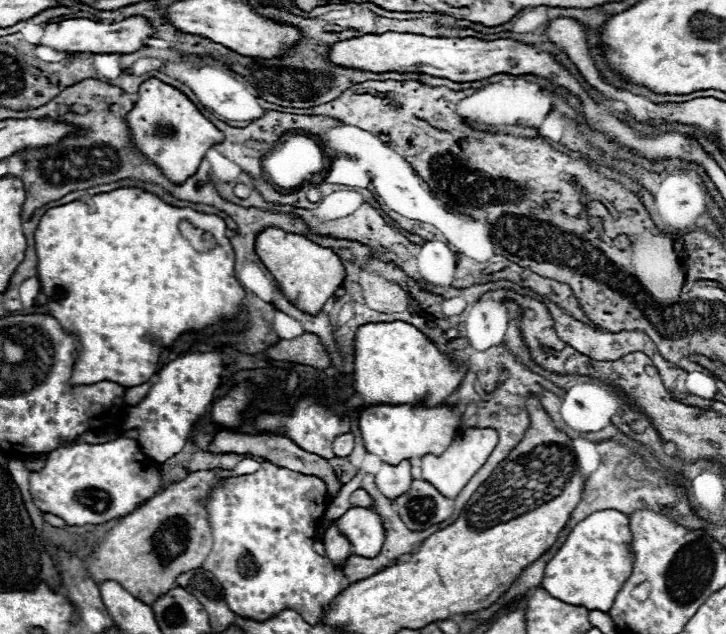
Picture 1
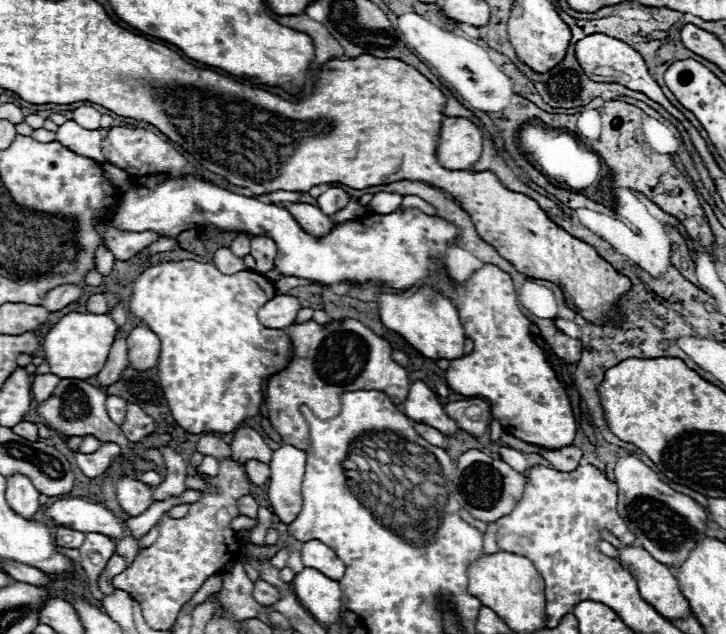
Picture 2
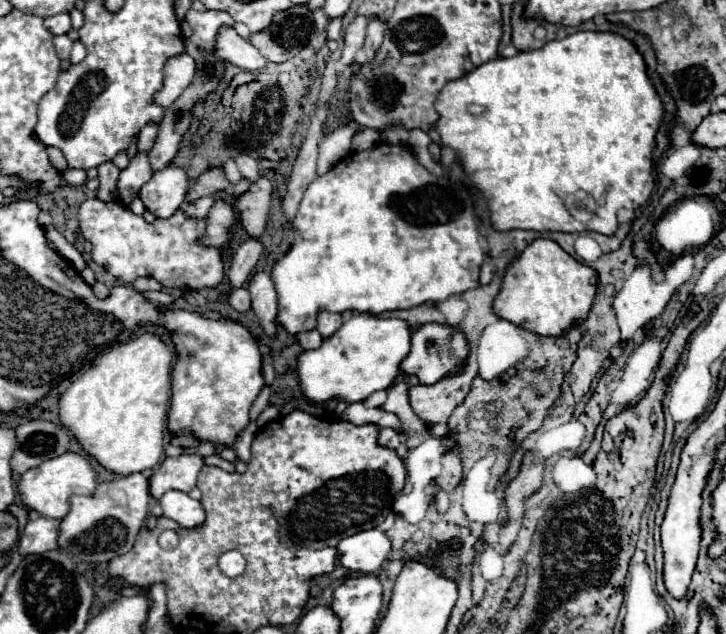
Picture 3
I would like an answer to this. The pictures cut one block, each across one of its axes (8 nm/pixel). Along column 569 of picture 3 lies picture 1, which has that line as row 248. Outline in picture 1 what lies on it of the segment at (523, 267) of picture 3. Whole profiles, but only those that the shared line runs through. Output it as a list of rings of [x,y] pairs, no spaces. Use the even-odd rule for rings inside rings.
[[[270,226],[256,236],[254,250],[268,272],[274,276],[276,284],[284,290],[288,300],[308,314],[320,312],[328,296],[334,296],[334,292],[342,286],[344,266],[340,262],[340,256],[330,248],[314,244],[304,234],[284,232],[276,226]]]

